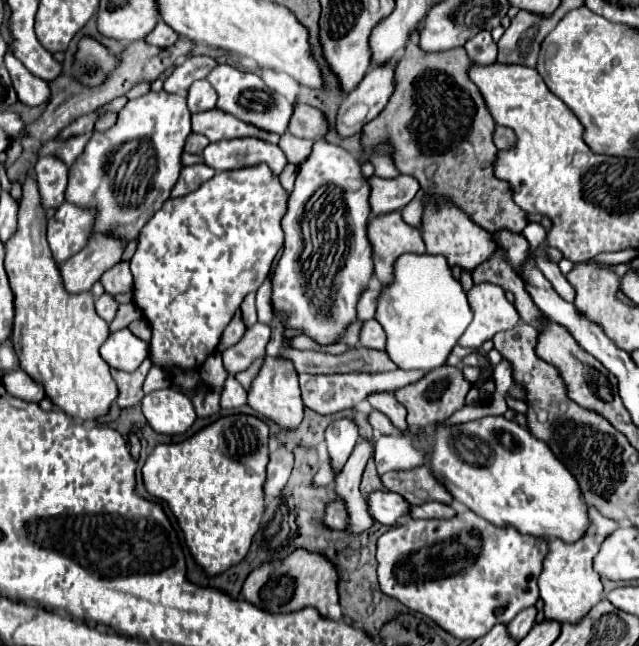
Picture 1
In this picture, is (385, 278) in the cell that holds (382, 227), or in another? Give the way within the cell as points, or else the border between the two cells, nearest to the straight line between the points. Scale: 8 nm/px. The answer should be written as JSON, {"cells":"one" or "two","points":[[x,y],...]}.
{"cells":"one","points":[[379,246]]}

